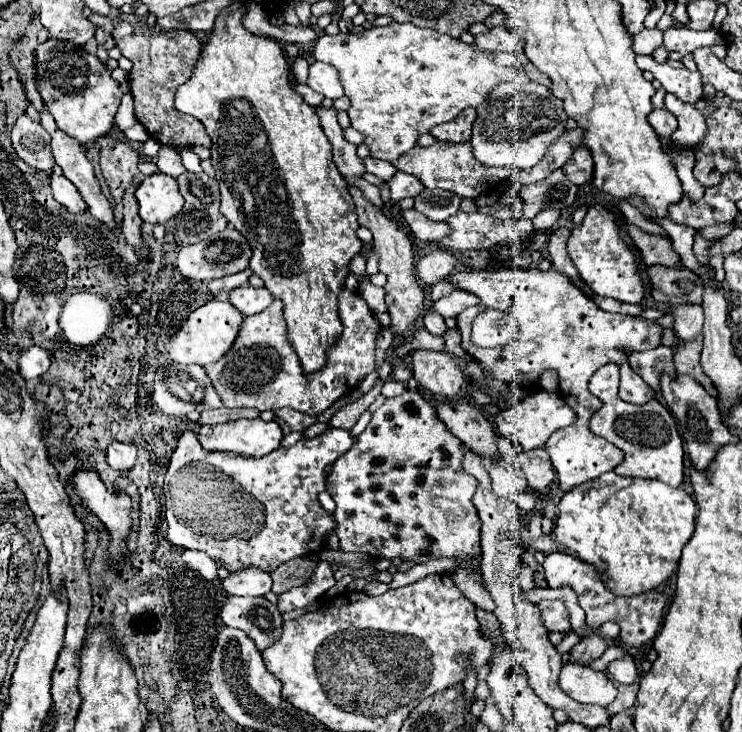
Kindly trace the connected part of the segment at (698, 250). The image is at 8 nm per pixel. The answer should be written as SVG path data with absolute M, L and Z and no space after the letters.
M696 233L696 237L694 237L694 255L696 255L696 259L700 261L700 263L704 263L704 265L708 265L708 261L710 261L710 257L708 257L708 253L706 253L706 247L710 245L710 241L708 239L704 239L704 237L700 237L698 233Z

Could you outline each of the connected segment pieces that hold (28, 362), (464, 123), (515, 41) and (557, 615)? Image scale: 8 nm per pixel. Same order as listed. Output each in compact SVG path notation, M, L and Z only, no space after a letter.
M28 347L28 349L24 349L24 351L20 353L20 359L18 359L22 377L24 377L26 381L38 379L42 373L48 371L50 363L52 363L50 351L42 349L42 347Z
M470 107L462 113L458 113L458 117L454 117L448 123L442 123L438 127L434 127L434 131L430 131L438 141L450 141L450 143L460 143L460 141L468 141L472 137L472 123L476 119L476 109Z
M506 25L492 27L486 35L478 35L476 45L482 51L490 51L490 53L500 53L500 51L512 53L522 65L528 65L528 59L524 55L524 43Z
M540 601L538 607L540 607L540 613L542 613L542 623L544 623L548 633L570 631L568 609L564 605L554 605L554 601Z

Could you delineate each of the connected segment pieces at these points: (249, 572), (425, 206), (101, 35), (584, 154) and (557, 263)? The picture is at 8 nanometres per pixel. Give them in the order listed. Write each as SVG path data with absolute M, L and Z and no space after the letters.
M246 569L230 575L222 581L224 589L230 595L246 595L246 597L264 597L272 589L272 579L268 573L258 569Z
M424 189L414 197L414 209L432 221L446 221L460 211L460 197L444 189Z
M86 11L86 17L98 27L98 31L96 31L96 41L98 41L98 43L104 43L104 41L112 35L112 31L114 31L114 21L108 19L108 17L104 17L104 15L96 15L96 13L92 13L92 11Z
M584 145L578 147L562 169L564 169L566 177L574 185L590 183L592 181L592 173L594 173L594 161L592 161L592 153L588 151L588 147L584 147Z
M568 227L554 229L552 235L550 235L550 241L548 241L548 253L552 257L554 267L558 271L562 271L564 275L568 275L570 279L574 279L574 277L578 277L578 269L574 267L572 259L568 257L568 251L566 251L568 237L570 237L570 229Z

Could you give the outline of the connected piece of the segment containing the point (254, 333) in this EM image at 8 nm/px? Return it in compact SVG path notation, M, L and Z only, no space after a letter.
M342 287L342 293L338 295L338 315L344 331L326 351L326 365L314 373L302 371L300 359L288 339L282 307L282 301L274 299L272 305L262 313L244 317L242 331L238 333L234 347L218 363L204 367L218 395L222 397L224 407L256 407L260 411L292 407L306 415L318 415L348 395L376 369L374 351L382 325L374 317L370 305L360 297L360 293Z

